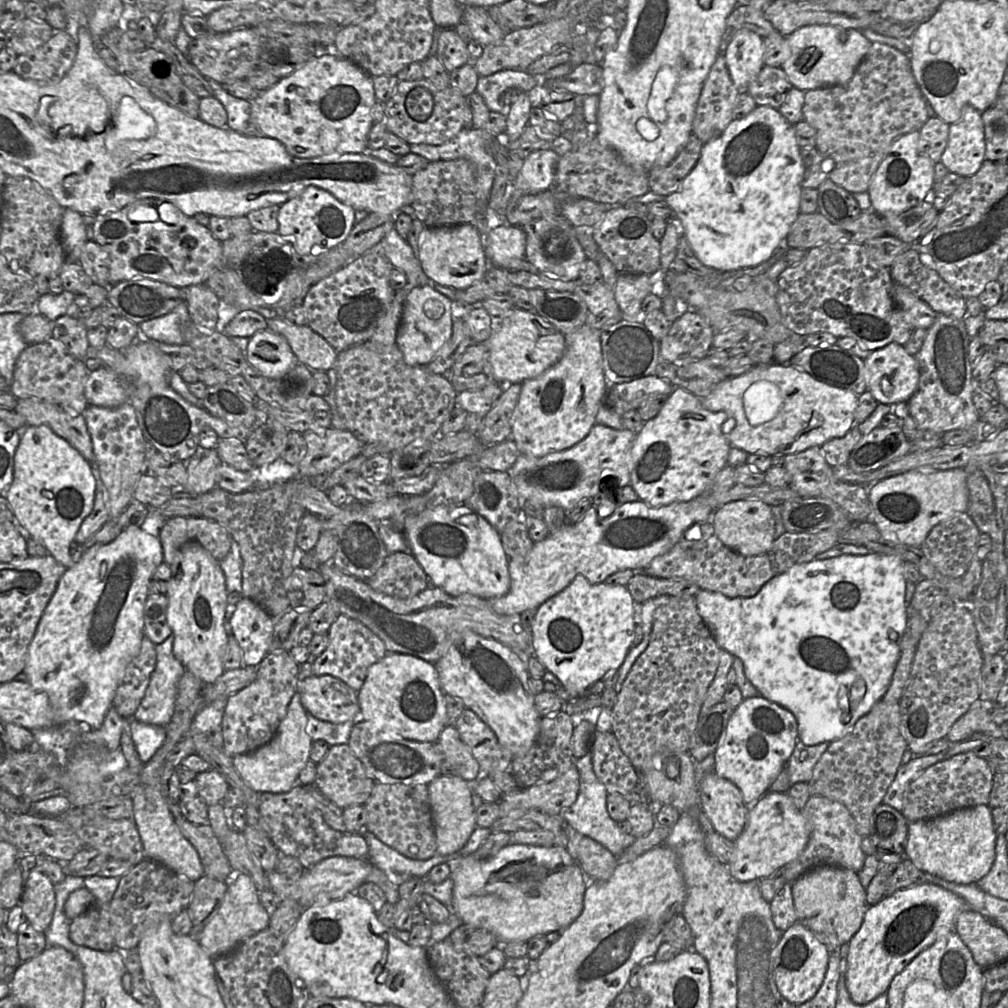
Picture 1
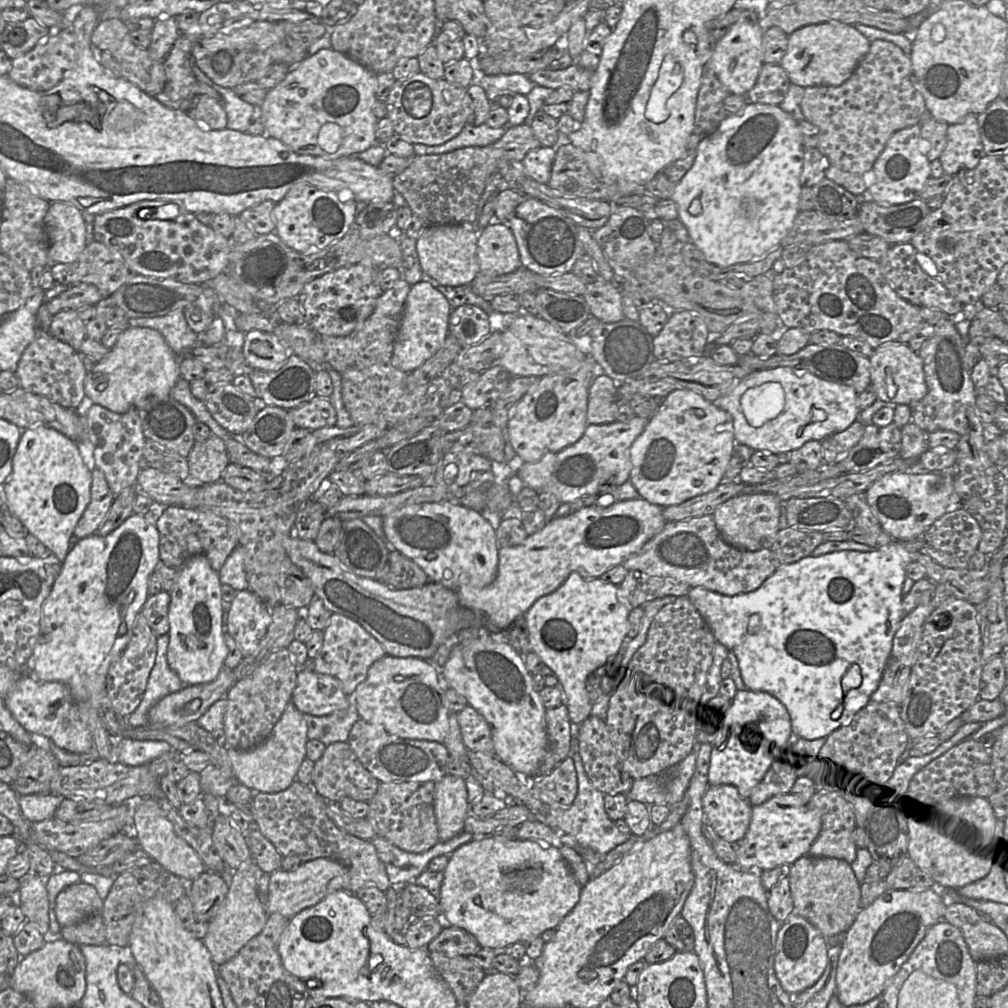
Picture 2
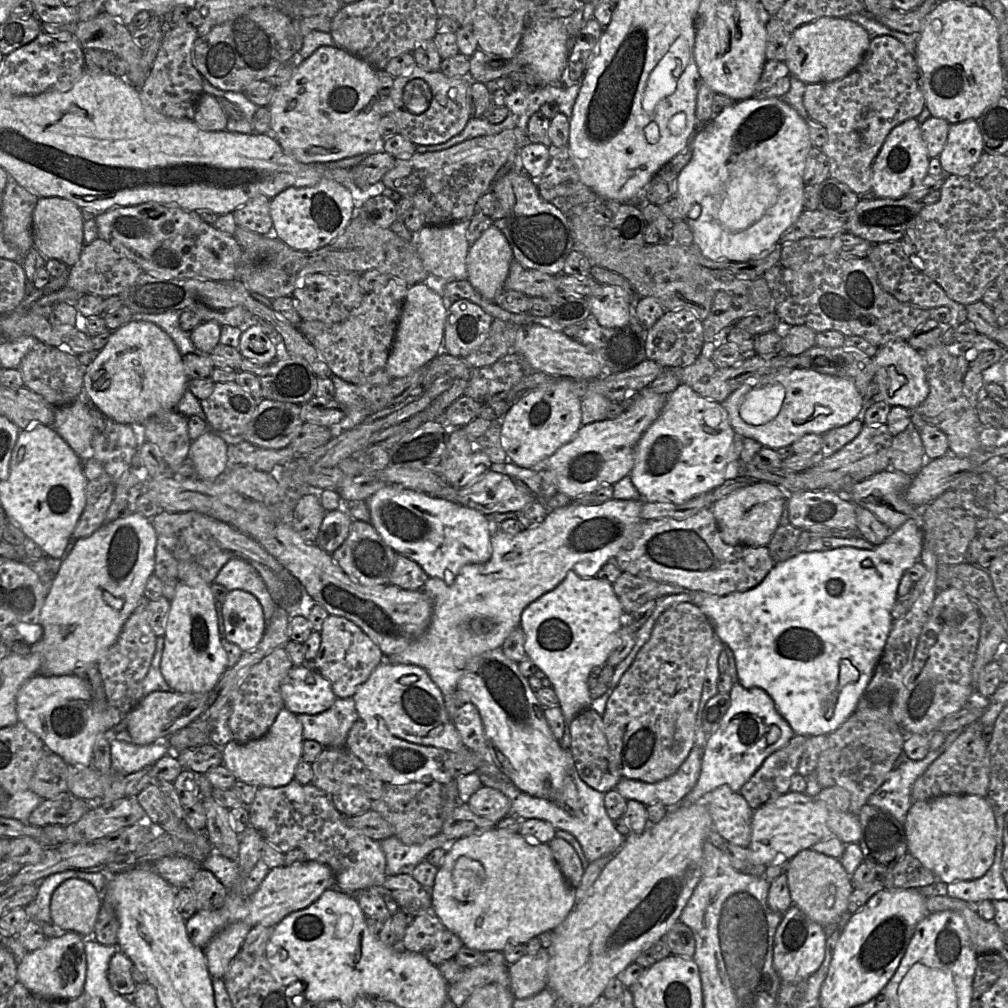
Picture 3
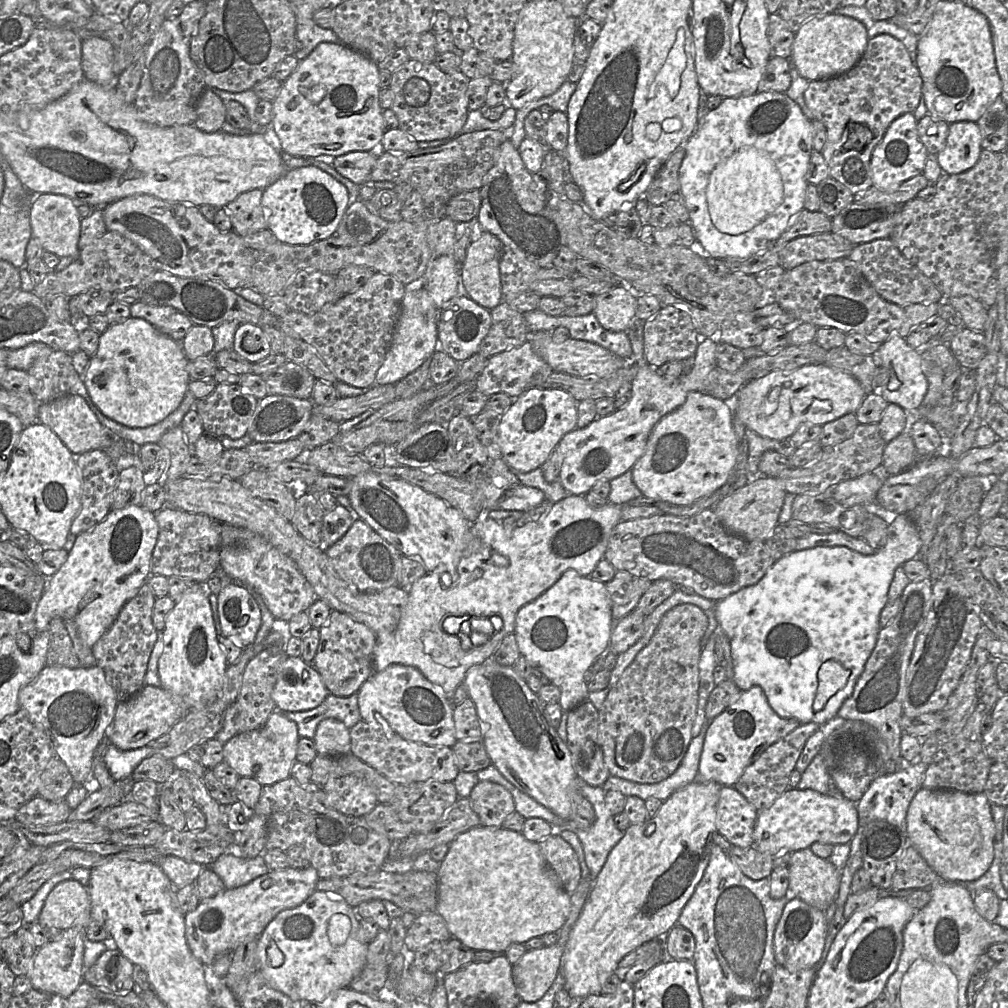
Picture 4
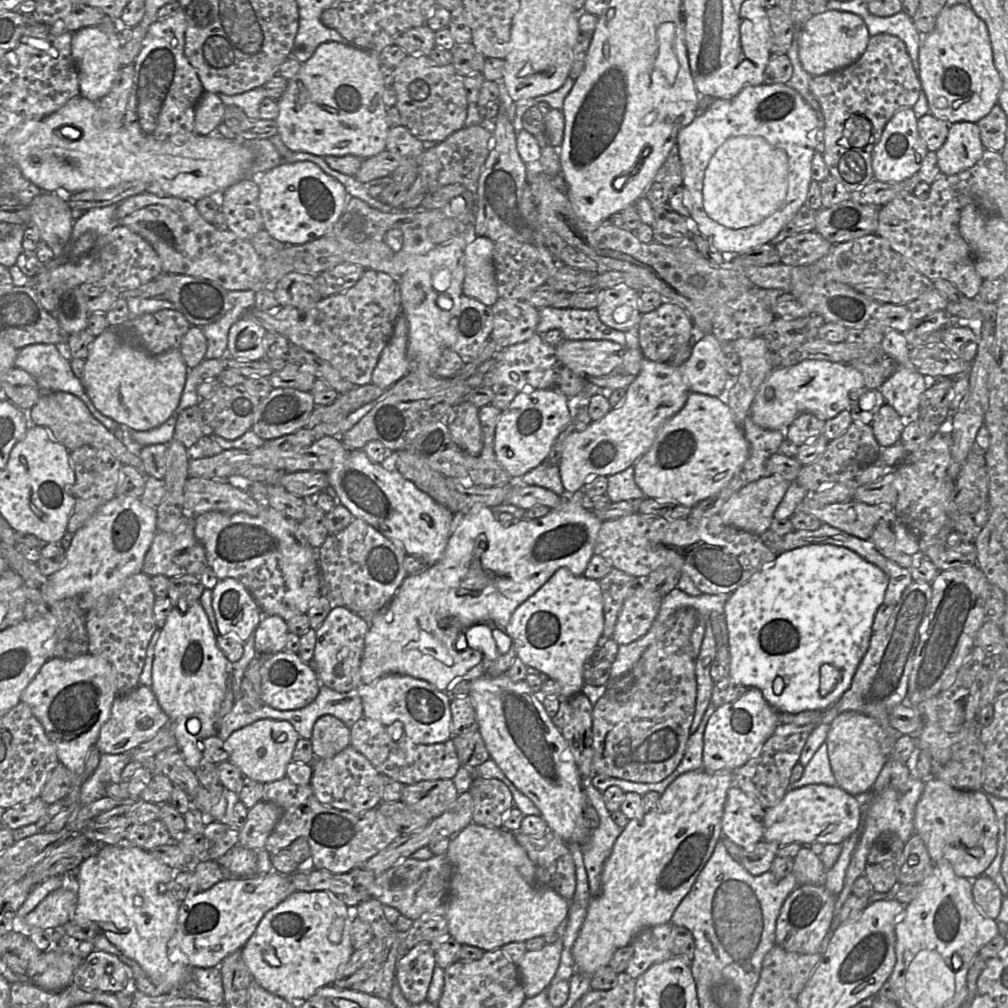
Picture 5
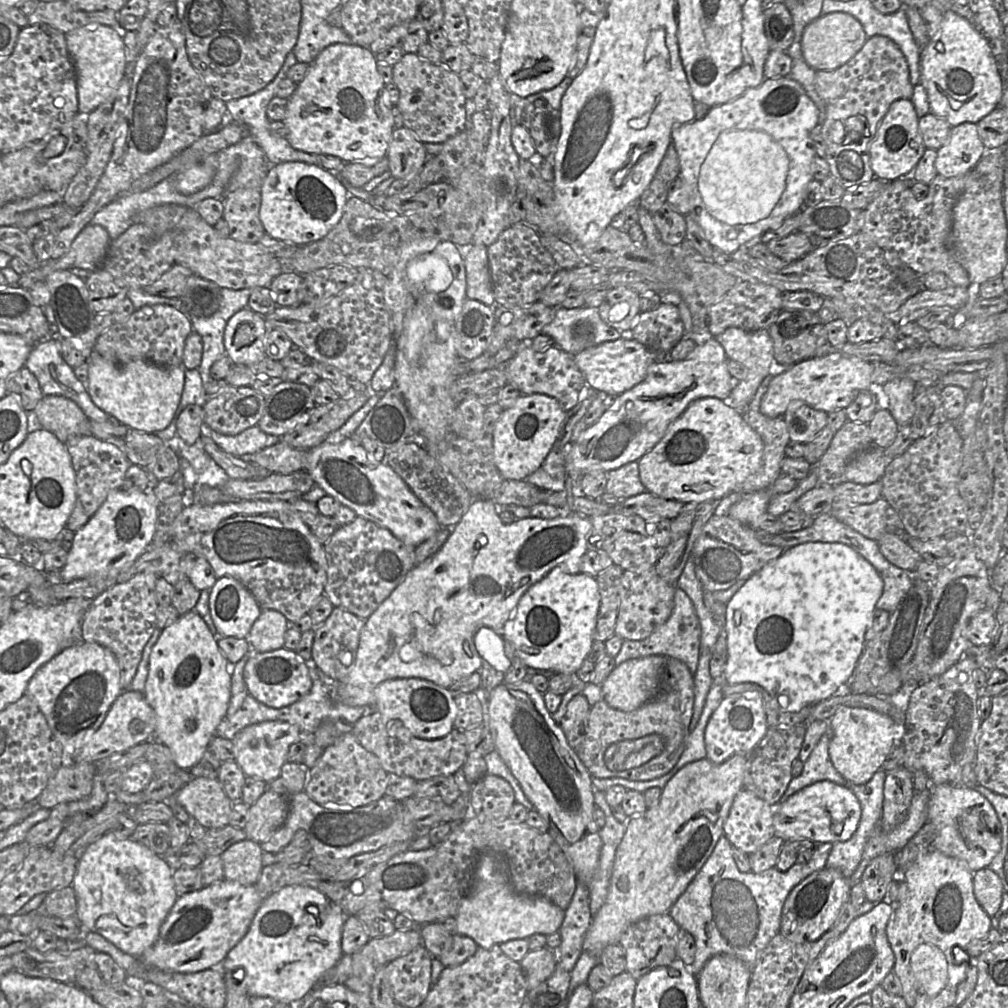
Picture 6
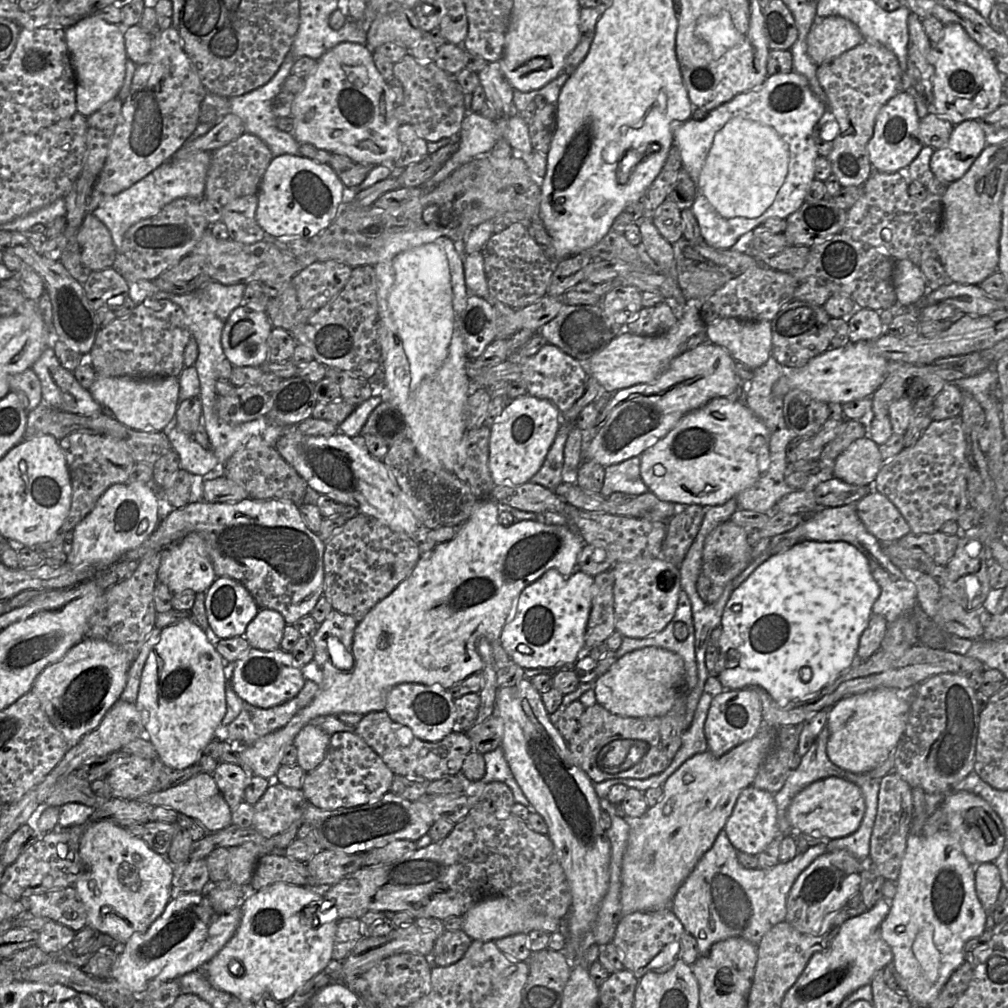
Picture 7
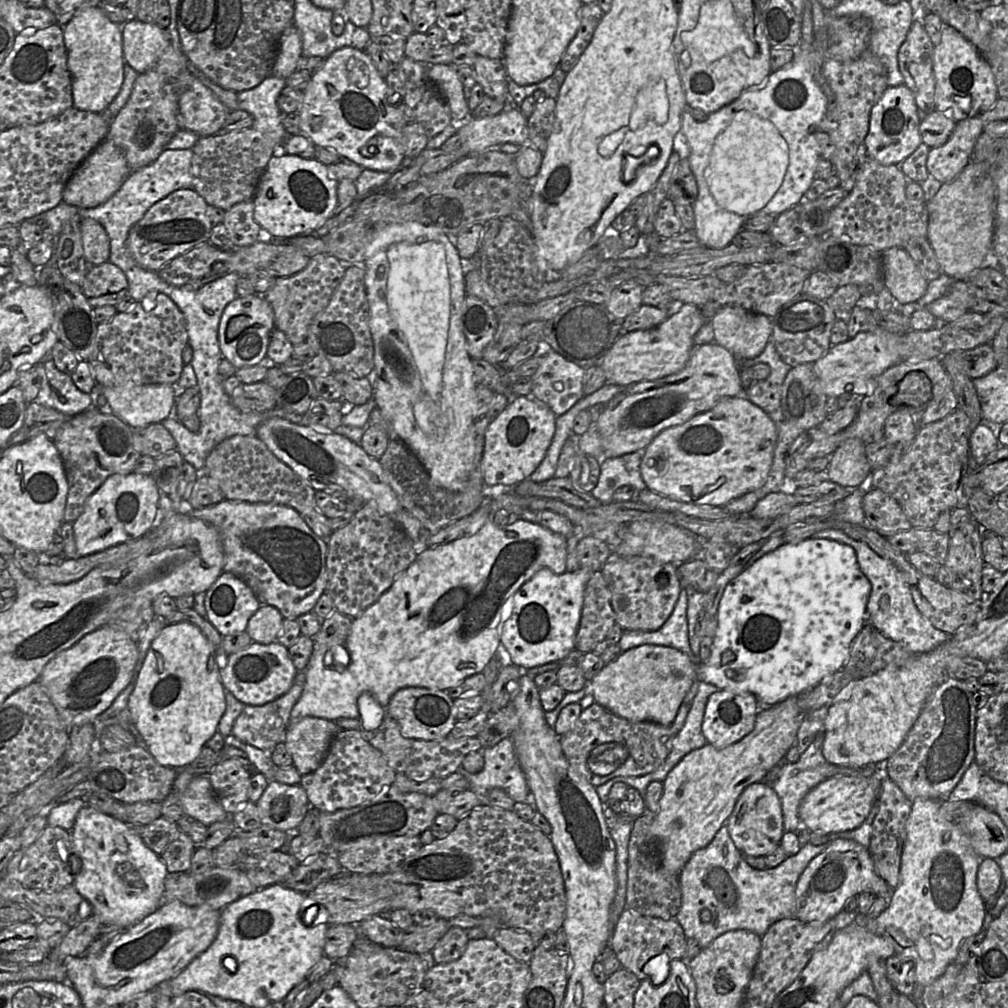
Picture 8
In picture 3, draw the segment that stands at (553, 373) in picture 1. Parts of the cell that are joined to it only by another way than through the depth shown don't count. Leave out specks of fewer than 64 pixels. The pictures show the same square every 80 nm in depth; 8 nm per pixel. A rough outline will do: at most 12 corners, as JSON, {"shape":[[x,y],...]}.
{"shape":[[554,379],[502,417],[508,459],[531,469],[582,426],[587,381]]}

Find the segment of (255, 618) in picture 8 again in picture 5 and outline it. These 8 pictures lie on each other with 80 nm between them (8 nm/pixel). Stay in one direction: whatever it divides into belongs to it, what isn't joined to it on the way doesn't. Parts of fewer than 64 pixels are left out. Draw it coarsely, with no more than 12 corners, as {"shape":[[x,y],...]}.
{"shape":[[263,615],[254,631],[257,656],[285,650],[287,622]]}

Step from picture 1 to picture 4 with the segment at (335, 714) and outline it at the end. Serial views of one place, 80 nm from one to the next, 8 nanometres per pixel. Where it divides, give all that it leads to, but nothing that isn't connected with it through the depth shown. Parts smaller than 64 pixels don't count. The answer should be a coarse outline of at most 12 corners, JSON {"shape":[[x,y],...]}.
{"shape":[[301,657],[280,665],[272,698],[279,711],[307,711],[329,695]]}

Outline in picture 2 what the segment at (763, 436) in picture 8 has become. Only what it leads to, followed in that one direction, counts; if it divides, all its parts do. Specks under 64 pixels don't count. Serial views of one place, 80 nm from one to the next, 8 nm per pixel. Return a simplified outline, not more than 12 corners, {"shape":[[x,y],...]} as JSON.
{"shape":[[686,388],[629,450],[630,481],[661,507],[715,489],[731,415]]}

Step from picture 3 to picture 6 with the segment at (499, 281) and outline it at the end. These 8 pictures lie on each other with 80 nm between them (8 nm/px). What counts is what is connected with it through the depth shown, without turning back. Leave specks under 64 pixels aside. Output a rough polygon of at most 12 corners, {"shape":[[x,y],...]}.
{"shape":[[487,246],[463,258],[466,297],[495,301]]}

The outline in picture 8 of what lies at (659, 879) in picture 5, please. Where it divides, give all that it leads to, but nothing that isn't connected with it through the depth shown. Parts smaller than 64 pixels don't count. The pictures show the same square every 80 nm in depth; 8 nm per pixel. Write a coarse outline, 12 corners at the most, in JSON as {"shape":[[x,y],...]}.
{"shape":[[798,697],[761,707],[725,748],[686,754],[663,781],[652,833],[679,875],[743,790],[796,745]]}

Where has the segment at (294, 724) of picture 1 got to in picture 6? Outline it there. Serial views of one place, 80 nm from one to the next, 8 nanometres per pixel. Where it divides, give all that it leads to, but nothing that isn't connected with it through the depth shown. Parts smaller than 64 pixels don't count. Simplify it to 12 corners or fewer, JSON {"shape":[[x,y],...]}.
{"shape":[[284,721],[249,725],[232,739],[235,762],[266,783],[302,739]]}

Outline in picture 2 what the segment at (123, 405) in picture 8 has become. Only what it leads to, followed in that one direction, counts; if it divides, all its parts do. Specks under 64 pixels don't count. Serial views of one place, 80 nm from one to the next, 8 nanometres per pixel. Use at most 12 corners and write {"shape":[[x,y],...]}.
{"shape":[[128,326],[87,372],[84,405],[115,413],[167,397],[180,358]]}

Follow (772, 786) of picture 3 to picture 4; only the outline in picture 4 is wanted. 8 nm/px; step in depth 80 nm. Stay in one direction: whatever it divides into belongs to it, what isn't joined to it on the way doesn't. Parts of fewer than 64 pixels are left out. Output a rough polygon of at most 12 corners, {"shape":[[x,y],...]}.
{"shape":[[800,724],[770,745],[734,787],[758,811],[790,787],[820,725]]}

